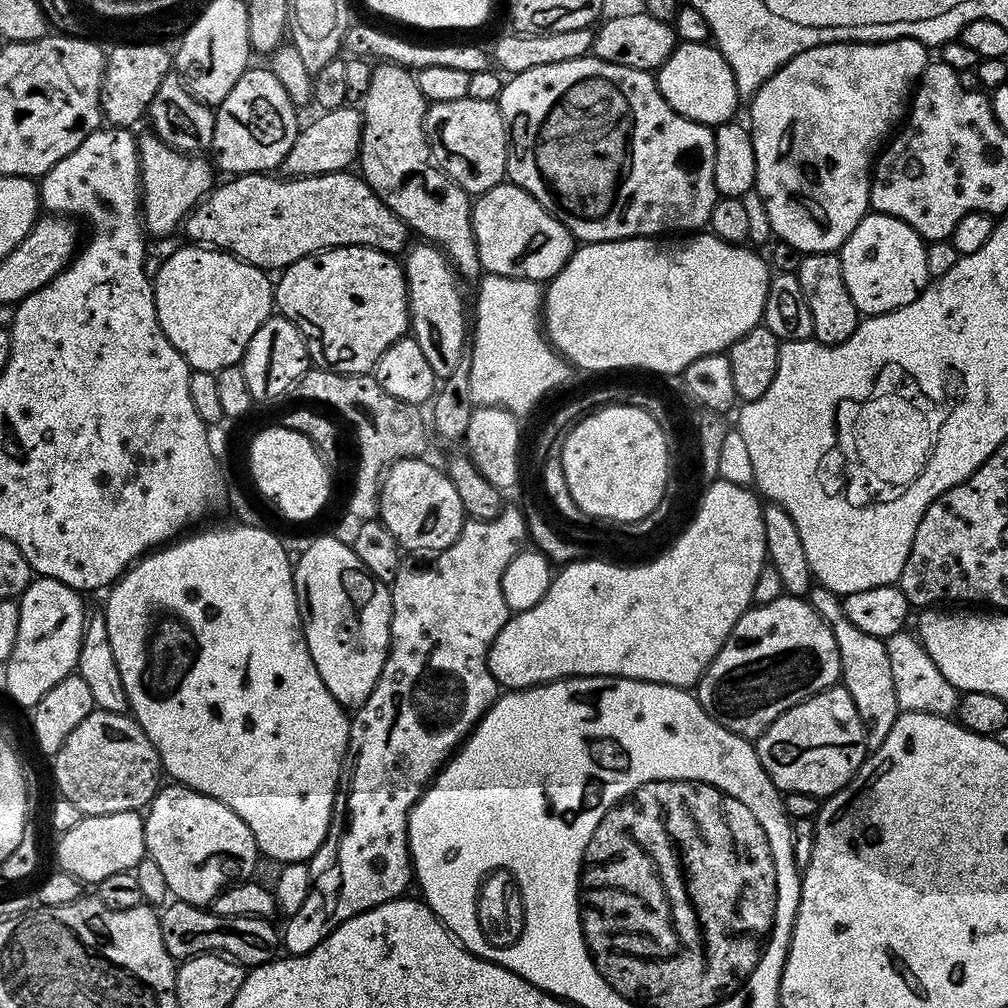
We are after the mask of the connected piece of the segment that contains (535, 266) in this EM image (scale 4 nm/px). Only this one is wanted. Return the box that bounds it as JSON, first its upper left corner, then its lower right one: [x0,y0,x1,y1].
[472,182,574,281]

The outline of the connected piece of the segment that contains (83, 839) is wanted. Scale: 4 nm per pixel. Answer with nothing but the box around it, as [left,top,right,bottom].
[56,812,146,886]

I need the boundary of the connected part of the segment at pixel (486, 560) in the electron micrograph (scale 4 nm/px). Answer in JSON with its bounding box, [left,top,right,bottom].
[282,507,528,956]

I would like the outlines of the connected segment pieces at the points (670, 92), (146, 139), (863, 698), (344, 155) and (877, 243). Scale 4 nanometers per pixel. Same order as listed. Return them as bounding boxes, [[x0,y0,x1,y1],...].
[[655,43,738,126],[140,134,214,236],[806,587,902,750],[282,106,364,177],[838,212,930,317]]

